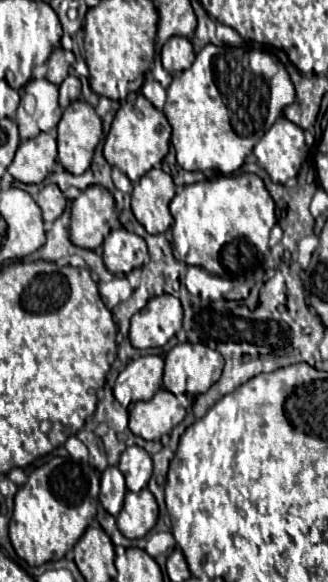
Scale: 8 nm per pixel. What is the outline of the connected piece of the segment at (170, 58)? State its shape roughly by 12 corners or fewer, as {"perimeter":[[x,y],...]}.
{"perimeter":[[171,37],[161,49],[163,67],[181,73],[195,61],[187,37]]}

